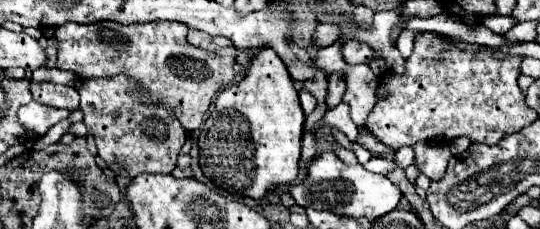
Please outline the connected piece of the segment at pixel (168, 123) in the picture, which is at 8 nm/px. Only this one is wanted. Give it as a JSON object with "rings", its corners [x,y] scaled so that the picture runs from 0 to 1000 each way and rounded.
{"rings":[[[233,323],[207,341],[159,341],[144,384],[156,541],[163,585],[178,611],[181,681],[215,769],[230,777],[252,777],[263,751],[319,751],[344,611],[341,559],[311,463],[304,472],[304,454],[293,445],[274,454],[248,437],[248,393],[256,384],[259,367]]]}

